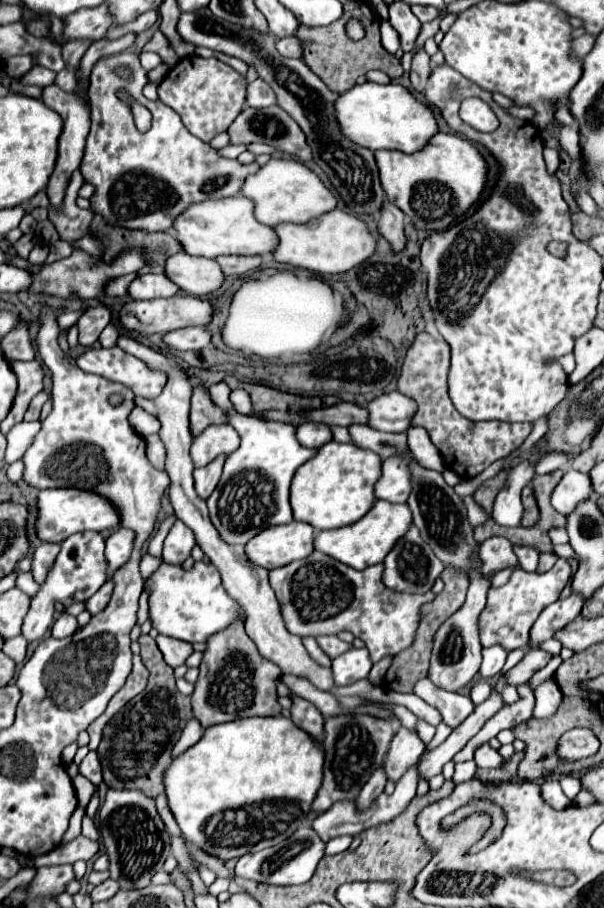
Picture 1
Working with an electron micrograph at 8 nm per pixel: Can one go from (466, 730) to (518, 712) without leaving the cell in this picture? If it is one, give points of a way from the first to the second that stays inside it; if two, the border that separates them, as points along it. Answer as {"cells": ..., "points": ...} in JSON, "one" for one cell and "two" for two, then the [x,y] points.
{"cells":"two","points":[[453,760],[453,757],[479,733],[483,725],[506,704]]}

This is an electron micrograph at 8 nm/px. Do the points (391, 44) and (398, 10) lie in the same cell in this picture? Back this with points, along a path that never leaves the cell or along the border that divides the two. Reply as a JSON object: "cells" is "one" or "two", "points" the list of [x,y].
{"cells":"two","points":[[388,20],[391,22],[391,25],[393,25],[393,27],[397,30],[397,33],[399,33],[400,47]]}

